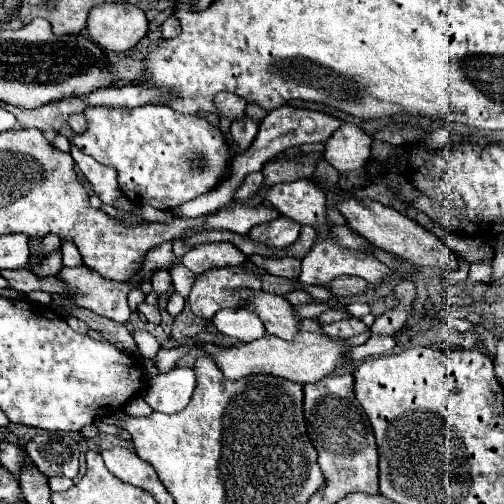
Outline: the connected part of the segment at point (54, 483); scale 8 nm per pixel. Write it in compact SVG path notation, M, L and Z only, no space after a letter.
M49 478L49 486L51 486L51 492L65 492L73 486L73 480L71 478Z

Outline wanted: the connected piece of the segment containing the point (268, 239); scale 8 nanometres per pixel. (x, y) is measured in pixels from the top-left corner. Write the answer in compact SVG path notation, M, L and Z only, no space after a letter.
M285 216L273 220L273 222L265 222L265 224L257 224L255 228L251 228L249 238L273 248L287 248L291 246L297 236L299 236L299 224L295 220L289 220Z

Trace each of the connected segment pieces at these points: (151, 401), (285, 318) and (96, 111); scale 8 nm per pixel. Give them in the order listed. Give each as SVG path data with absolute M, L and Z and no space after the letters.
M173 368L167 374L147 380L143 398L155 412L175 414L189 404L193 390L195 372L191 368Z
M259 290L247 306L251 306L259 314L267 328L267 334L279 336L287 342L291 342L297 336L301 318L295 314L295 308L283 296Z
M163 104L133 110L87 106L85 118L87 130L83 134L71 134L69 142L99 164L117 168L119 188L135 206L173 210L213 190L223 178L231 156L221 130L207 118L177 114Z

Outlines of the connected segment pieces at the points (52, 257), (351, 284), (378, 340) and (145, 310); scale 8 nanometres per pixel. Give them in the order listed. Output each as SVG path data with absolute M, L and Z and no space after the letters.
M57 248L57 250L53 250L49 256L45 256L43 266L37 266L35 270L31 268L31 272L35 272L39 278L43 278L43 276L57 274L61 268L63 268L63 264L61 264L61 250Z
M337 276L337 278L333 278L329 284L325 284L335 296L359 296L359 294L363 294L369 286L367 286L367 282L363 280L363 278L359 278L359 276Z
M371 336L365 344L345 352L345 360L357 362L357 360L363 360L363 358L369 358L369 356L379 356L379 354L391 352L393 346L395 346L395 340L391 336Z
M143 302L143 304L137 306L137 312L141 312L147 318L147 322L153 322L153 324L161 322L161 314L159 314L157 306L149 306L147 302Z

